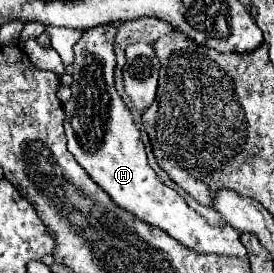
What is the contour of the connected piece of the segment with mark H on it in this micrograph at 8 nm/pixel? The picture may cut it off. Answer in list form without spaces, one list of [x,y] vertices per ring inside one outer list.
[[[98,25],[94,29],[88,29],[74,45],[76,59],[72,63],[72,99],[64,103],[68,151],[84,167],[90,179],[98,183],[116,205],[120,205],[134,217],[166,231],[170,237],[198,253],[246,257],[246,247],[240,243],[240,233],[236,229],[232,229],[230,225],[222,229],[210,227],[194,209],[186,205],[186,201],[172,187],[164,185],[154,169],[148,165],[140,131],[136,129],[128,107],[114,89],[114,37],[116,27]]]

